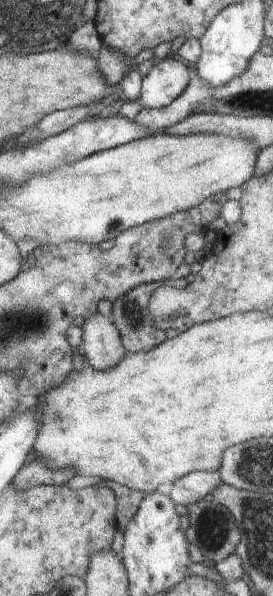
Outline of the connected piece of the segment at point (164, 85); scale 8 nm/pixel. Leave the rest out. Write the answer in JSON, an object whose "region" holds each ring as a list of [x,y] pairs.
{"region":[[[173,56],[156,63],[149,73],[142,78],[141,92],[133,102],[139,103],[142,108],[159,110],[179,98],[189,82],[191,70],[185,64],[175,60]]]}

